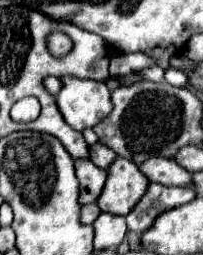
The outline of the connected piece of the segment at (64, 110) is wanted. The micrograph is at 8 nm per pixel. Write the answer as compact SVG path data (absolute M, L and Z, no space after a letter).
M63 77L63 83L57 105L63 119L75 131L93 129L113 111L111 91L105 83L77 77Z

